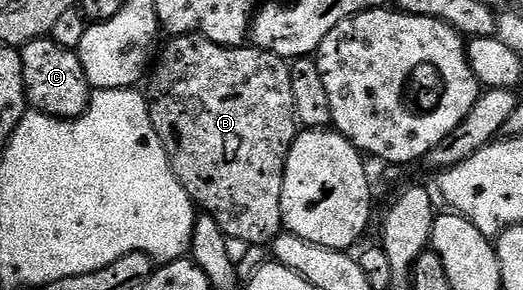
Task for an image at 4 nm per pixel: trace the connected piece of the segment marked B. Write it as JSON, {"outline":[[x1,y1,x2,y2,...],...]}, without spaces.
{"outline":[[181,33,170,38,171,42,162,49,154,62,149,73,149,80,146,82,145,96,149,115,157,135,167,152,167,158,171,164,173,175,185,187,192,201,202,212,208,213,213,219,217,219,217,227,232,242,244,241,247,245,270,246,271,242,284,232,283,216,281,215,281,187,283,186,283,168,287,162,287,156,291,145,297,136,297,122,295,118,293,83,291,82,291,66,284,58,273,55,264,49,254,47,232,47,229,45,218,45,209,39,193,33]]}

